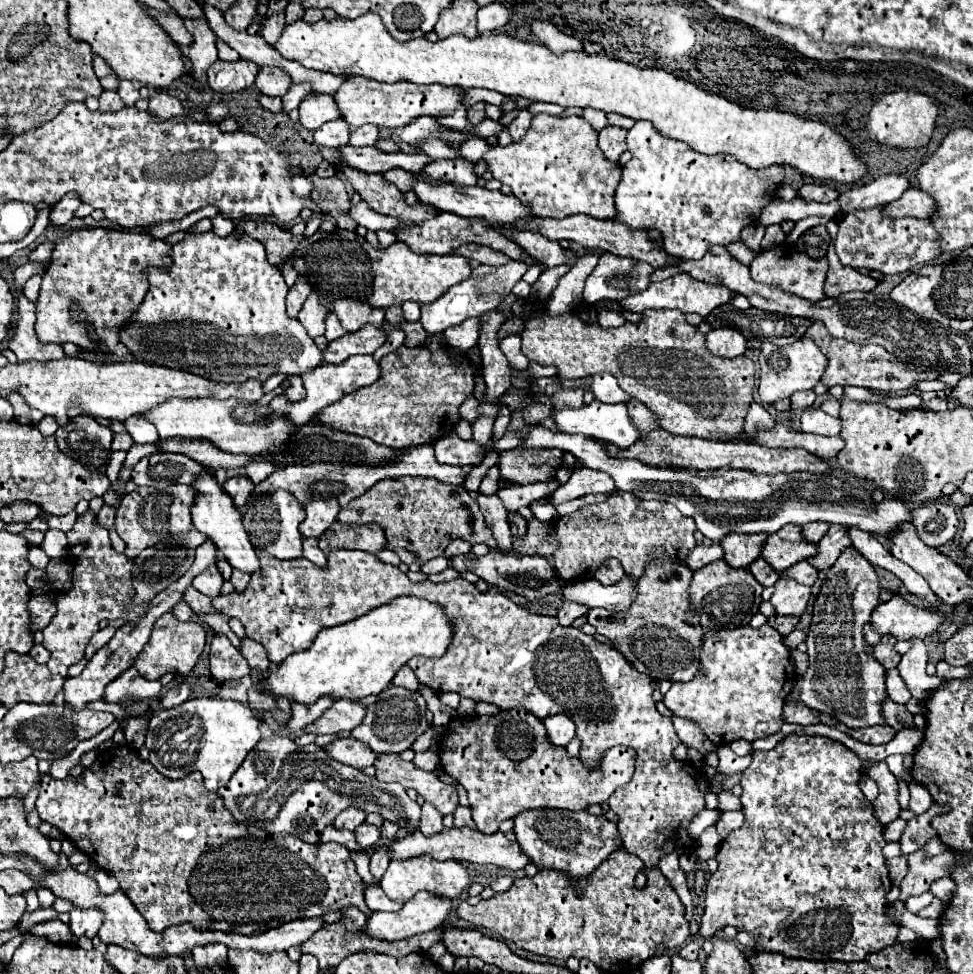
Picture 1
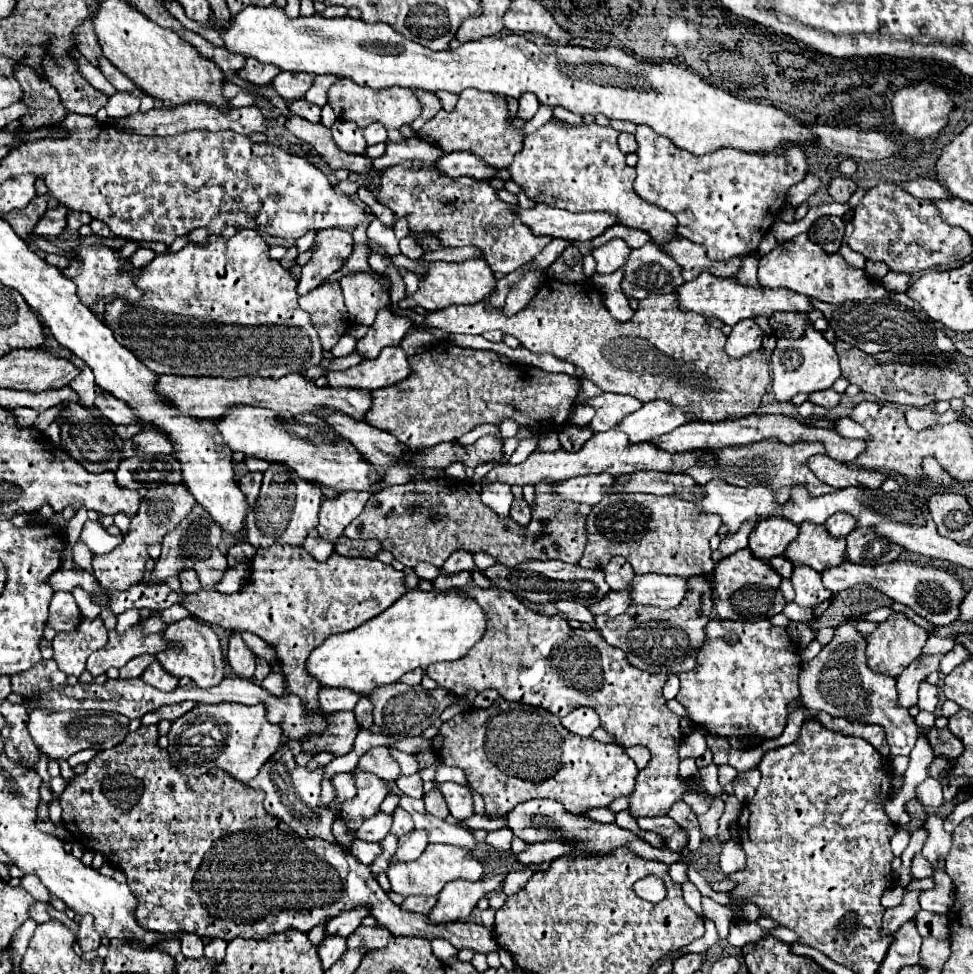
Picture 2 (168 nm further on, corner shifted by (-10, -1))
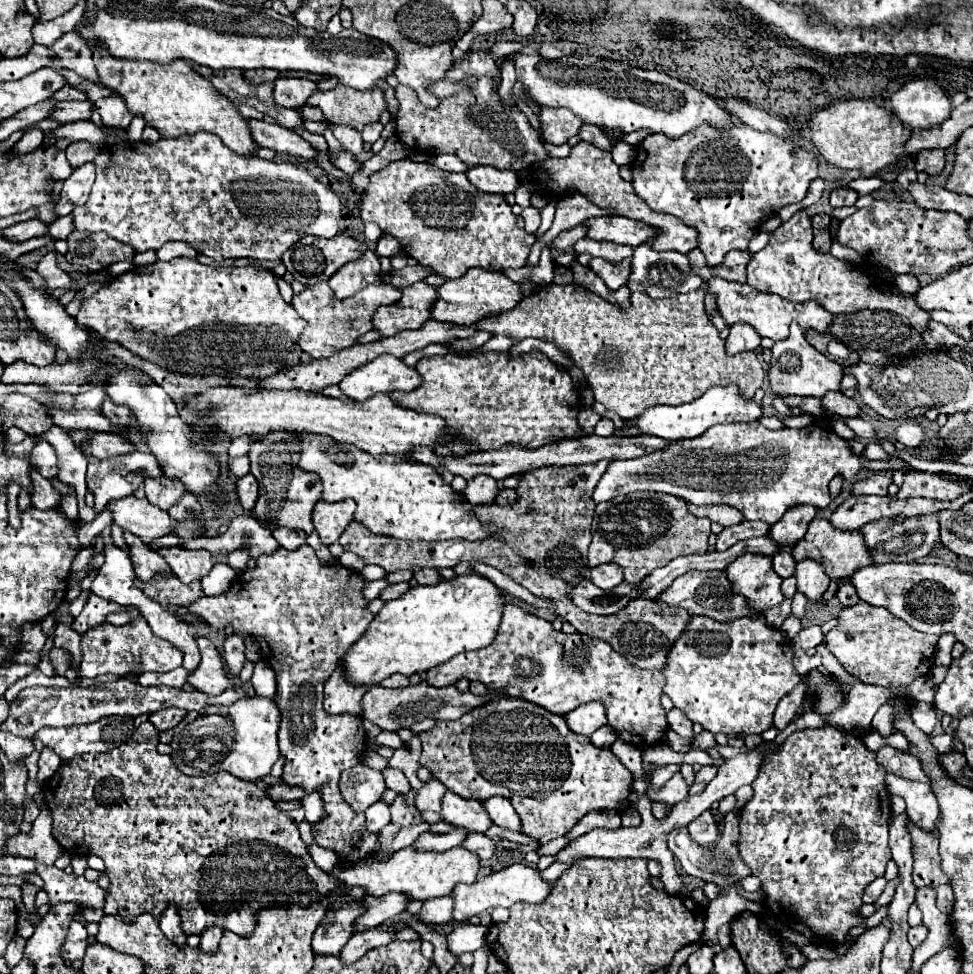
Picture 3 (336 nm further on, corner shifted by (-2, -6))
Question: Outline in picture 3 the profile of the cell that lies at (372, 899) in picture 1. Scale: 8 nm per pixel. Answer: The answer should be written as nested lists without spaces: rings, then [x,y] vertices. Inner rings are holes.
[[[436,897],[430,901],[424,901],[422,911],[420,911],[420,919],[428,925],[444,925],[444,923],[452,923],[452,909],[454,909],[454,901],[452,897]]]

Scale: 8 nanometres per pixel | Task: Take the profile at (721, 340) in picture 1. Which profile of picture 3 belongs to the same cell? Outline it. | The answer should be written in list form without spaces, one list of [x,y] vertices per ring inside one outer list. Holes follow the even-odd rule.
[[[734,323],[730,325],[730,335],[726,339],[726,351],[730,355],[736,355],[740,351],[756,351],[760,347],[762,337],[752,329],[752,325],[746,323]]]

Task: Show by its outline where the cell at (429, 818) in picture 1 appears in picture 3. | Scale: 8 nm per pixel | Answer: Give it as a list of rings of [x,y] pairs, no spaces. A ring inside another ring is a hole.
[[[430,779],[422,785],[422,789],[416,791],[416,807],[418,811],[436,811],[440,813],[442,797],[446,793],[446,787],[438,779]]]

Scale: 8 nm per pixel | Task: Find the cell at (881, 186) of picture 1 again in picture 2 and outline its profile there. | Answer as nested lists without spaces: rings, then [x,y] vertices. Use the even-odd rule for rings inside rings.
[[[916,178],[910,182],[894,182],[896,186],[900,186],[902,190],[906,190],[908,194],[912,194],[914,198],[924,198],[924,200],[940,200],[940,198],[950,198],[946,190],[940,188],[940,184],[936,180],[928,180],[928,178]]]

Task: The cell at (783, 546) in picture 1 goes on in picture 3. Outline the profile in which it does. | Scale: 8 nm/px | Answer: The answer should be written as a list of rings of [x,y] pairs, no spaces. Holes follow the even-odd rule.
[[[818,517],[810,523],[808,533],[804,535],[804,539],[800,539],[796,543],[796,547],[792,549],[792,557],[796,561],[806,559],[806,557],[818,559],[818,563],[822,563],[822,567],[826,569],[826,573],[828,573],[830,579],[850,577],[854,571],[858,571],[858,569],[868,567],[868,565],[874,563],[872,555],[870,555],[870,551],[866,547],[866,543],[864,543],[864,535],[862,535],[860,529],[846,533],[846,531],[840,531],[840,529],[832,527],[832,523],[828,519],[818,519]]]

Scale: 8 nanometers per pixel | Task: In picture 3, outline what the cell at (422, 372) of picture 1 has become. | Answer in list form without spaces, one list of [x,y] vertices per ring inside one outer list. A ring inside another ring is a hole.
[[[530,351],[512,357],[510,353],[474,353],[474,355],[436,355],[418,361],[416,371],[422,375],[424,383],[410,393],[390,393],[398,405],[418,411],[434,413],[450,421],[450,429],[462,429],[470,437],[478,437],[478,445],[484,451],[500,449],[502,445],[516,445],[522,449],[538,449],[562,439],[578,439],[586,433],[580,429],[576,417],[580,411],[580,395],[574,389],[572,377],[566,369],[552,363],[542,351]]]

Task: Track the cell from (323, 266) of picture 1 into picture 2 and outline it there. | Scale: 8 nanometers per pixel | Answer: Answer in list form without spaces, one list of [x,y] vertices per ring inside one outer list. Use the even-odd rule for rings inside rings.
[[[418,258],[416,262],[420,268],[424,268],[424,276],[420,276],[420,288],[412,296],[406,296],[404,300],[400,300],[398,302],[400,308],[422,306],[428,312],[434,312],[434,310],[448,308],[452,304],[476,304],[476,302],[484,300],[494,290],[494,284],[496,284],[496,278],[494,278],[490,266],[482,258],[468,260],[462,264],[426,262],[422,258]]]

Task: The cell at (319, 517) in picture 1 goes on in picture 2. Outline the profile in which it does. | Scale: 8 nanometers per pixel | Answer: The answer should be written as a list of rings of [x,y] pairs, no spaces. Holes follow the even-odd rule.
[[[342,492],[332,500],[324,500],[320,508],[320,524],[318,534],[328,542],[336,542],[336,538],[344,532],[344,528],[362,512],[368,500],[368,492]]]

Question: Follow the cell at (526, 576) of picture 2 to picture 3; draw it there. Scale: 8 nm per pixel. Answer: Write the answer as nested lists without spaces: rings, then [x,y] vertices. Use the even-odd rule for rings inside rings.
[[[584,579],[574,591],[572,601],[586,613],[594,615],[614,615],[626,607],[632,599],[640,595],[640,583],[622,583],[612,591],[598,589],[592,581]]]

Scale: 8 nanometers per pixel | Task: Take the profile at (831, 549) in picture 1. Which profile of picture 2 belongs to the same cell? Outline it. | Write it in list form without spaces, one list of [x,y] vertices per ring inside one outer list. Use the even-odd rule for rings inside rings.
[[[870,528],[850,532],[850,536],[846,536],[846,542],[846,562],[854,564],[876,566],[882,562],[896,560],[902,552],[902,548],[882,540],[882,536],[870,532]]]

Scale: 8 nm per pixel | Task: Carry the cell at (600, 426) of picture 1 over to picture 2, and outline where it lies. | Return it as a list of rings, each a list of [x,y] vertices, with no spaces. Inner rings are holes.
[[[654,400],[644,404],[640,410],[628,414],[618,422],[616,430],[624,432],[630,442],[646,442],[656,436],[668,434],[674,428],[690,422],[692,418],[686,416],[682,410],[666,404],[664,400]]]

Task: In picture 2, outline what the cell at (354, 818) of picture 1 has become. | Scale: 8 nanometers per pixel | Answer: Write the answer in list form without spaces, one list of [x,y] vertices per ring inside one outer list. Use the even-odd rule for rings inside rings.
[[[354,770],[354,776],[358,784],[358,794],[354,800],[342,806],[342,820],[350,830],[356,830],[360,822],[372,818],[380,810],[380,804],[388,794],[386,788],[382,788],[382,780],[378,776],[358,770]]]

